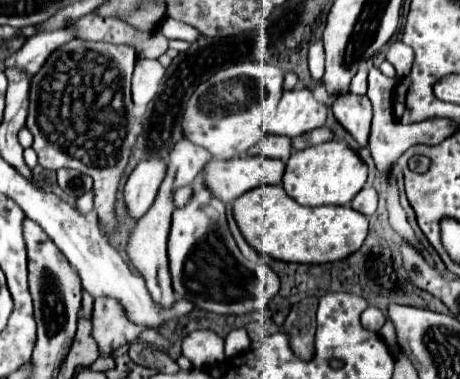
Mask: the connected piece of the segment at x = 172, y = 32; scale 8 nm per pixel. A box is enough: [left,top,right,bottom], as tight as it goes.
[159,19,199,43]

